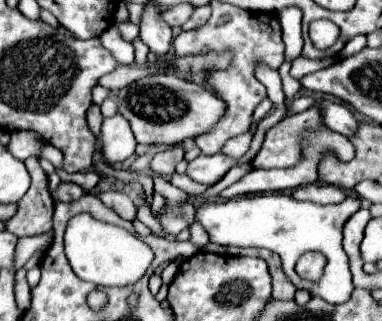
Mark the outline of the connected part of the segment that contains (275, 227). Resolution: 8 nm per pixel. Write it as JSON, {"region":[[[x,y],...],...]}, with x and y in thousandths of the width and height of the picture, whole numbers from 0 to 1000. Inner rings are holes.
{"region":[[[683,604],[657,617],[610,617],[594,629],[547,629],[516,648],[516,685],[547,729],[558,760],[626,766],[626,773],[694,773],[736,798],[741,847],[777,903],[804,903],[814,922],[835,922],[866,947],[898,947],[924,916],[914,804],[893,766],[903,692],[945,648],[945,623],[914,611],[893,636],[830,642],[819,629],[767,623],[762,604]],[[809,779],[835,779],[856,798],[846,866],[832,879],[804,879],[777,860],[772,816]]]}

